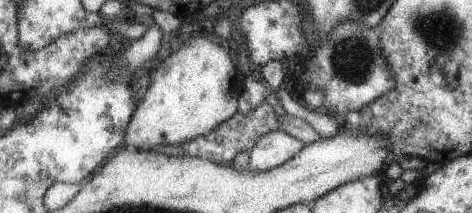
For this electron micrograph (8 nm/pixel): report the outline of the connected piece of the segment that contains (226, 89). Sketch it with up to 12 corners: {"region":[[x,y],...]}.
{"region":[[194,35],[154,71],[130,151],[183,146],[239,112],[247,76]]}

